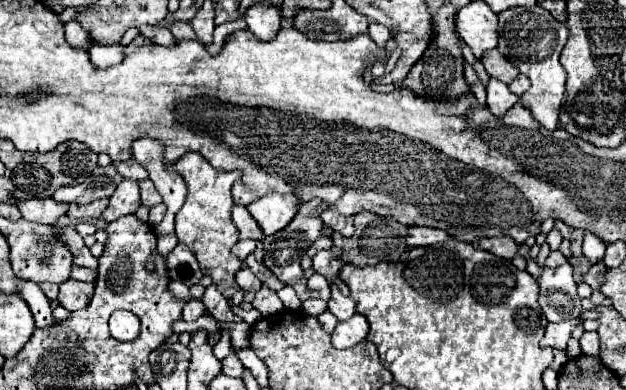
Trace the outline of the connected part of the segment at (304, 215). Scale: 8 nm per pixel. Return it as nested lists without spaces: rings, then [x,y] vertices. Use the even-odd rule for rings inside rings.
[[[311,200],[307,204],[301,204],[295,220],[291,220],[291,224],[287,224],[287,228],[283,228],[283,232],[275,232],[275,236],[265,236],[263,246],[265,246],[265,256],[263,262],[265,266],[287,286],[293,286],[297,296],[301,300],[311,296],[311,290],[307,290],[307,278],[303,276],[303,270],[299,266],[299,256],[305,254],[305,250],[323,234],[323,220],[317,214],[319,208],[319,200]]]

